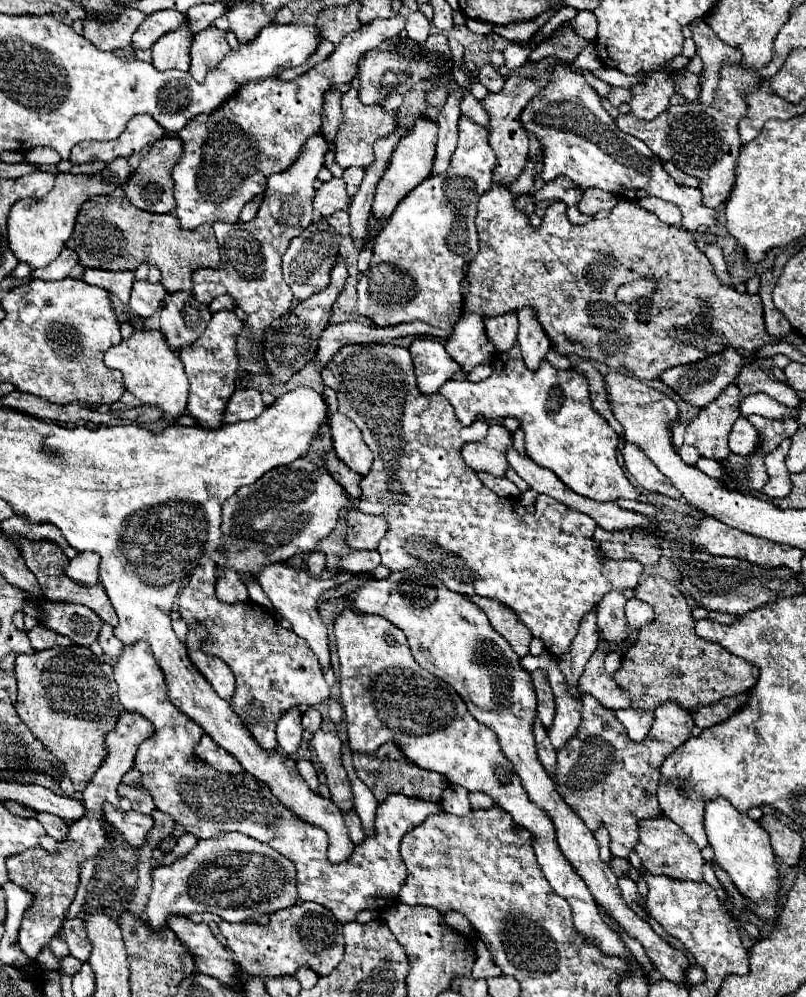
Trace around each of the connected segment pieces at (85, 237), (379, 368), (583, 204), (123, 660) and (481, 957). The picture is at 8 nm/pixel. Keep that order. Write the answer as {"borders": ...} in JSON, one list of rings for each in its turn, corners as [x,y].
{"borders":[[[[117,187],[109,195],[93,195],[81,207],[75,223],[75,235],[65,243],[79,255],[83,267],[105,271],[135,271],[141,263],[155,265],[161,271],[161,283],[167,293],[191,291],[191,273],[199,267],[217,267],[219,247],[209,223],[185,231],[179,227],[177,217],[145,213],[137,209]]],[[[349,345],[349,347],[343,347],[329,363],[327,367],[323,369],[323,383],[327,387],[331,387],[335,393],[337,393],[337,401],[339,401],[339,413],[347,415],[363,433],[363,439],[365,443],[369,445],[369,449],[373,451],[375,455],[375,461],[373,461],[373,467],[371,471],[361,479],[359,487],[361,487],[361,497],[357,501],[357,509],[361,513],[369,513],[369,515],[383,515],[385,521],[389,523],[389,529],[385,533],[385,537],[381,539],[379,543],[379,553],[381,553],[381,559],[383,559],[383,565],[389,569],[389,571],[397,571],[397,569],[407,569],[407,567],[425,567],[429,571],[433,571],[443,583],[447,589],[455,591],[455,593],[461,593],[461,595],[481,595],[481,597],[489,597],[489,599],[495,599],[507,607],[511,607],[517,615],[517,619],[531,631],[531,635],[535,639],[541,639],[545,649],[553,655],[553,657],[561,657],[563,653],[569,651],[575,635],[577,635],[577,629],[579,629],[579,623],[581,619],[593,611],[597,607],[597,603],[603,599],[605,593],[609,591],[625,591],[625,589],[633,589],[637,587],[639,579],[641,579],[641,573],[643,573],[643,565],[637,563],[637,561],[613,561],[613,559],[607,559],[603,557],[595,547],[593,547],[593,531],[597,527],[597,523],[575,511],[575,509],[569,509],[567,505],[559,503],[557,499],[549,497],[549,495],[539,495],[537,497],[537,511],[527,511],[519,501],[515,499],[505,499],[505,497],[499,497],[495,495],[491,489],[487,489],[477,473],[463,461],[461,457],[461,447],[467,443],[467,441],[481,441],[485,435],[487,435],[487,429],[489,429],[489,421],[475,421],[471,427],[465,427],[459,423],[459,419],[455,417],[455,411],[453,411],[453,405],[441,395],[441,393],[433,393],[433,395],[423,395],[419,389],[417,389],[417,383],[415,383],[415,373],[413,373],[413,363],[411,363],[411,355],[407,349],[403,347],[397,347],[397,345]]],[[[589,189],[583,193],[581,201],[579,201],[579,211],[585,215],[593,215],[595,211],[601,209],[613,209],[619,203],[619,197],[611,191],[603,191],[603,189]]],[[[137,641],[133,645],[125,645],[113,665],[113,675],[119,685],[121,705],[127,711],[139,711],[139,715],[145,715],[155,727],[155,735],[141,743],[137,751],[135,767],[141,771],[141,779],[133,783],[153,797],[155,809],[171,815],[175,823],[181,823],[185,831],[193,833],[197,839],[237,831],[271,845],[275,851],[293,861],[297,869],[299,899],[315,901],[327,907],[339,923],[351,923],[361,911],[381,911],[397,901],[397,893],[405,877],[405,865],[399,855],[401,837],[429,815],[441,813],[439,803],[425,803],[405,795],[389,795],[389,799],[377,807],[375,835],[365,837],[365,841],[355,847],[349,861],[331,867],[325,855],[325,831],[301,823],[287,807],[281,807],[281,803],[273,799],[269,787],[259,783],[253,775],[219,773],[193,755],[193,747],[203,735],[203,729],[169,703],[165,677],[157,667],[149,643]]],[[[477,939],[475,943],[475,965],[473,965],[473,973],[471,977],[475,979],[491,979],[491,977],[499,977],[501,973],[497,971],[497,965],[491,961],[489,949],[485,947],[485,943],[481,943],[481,939]]]]}

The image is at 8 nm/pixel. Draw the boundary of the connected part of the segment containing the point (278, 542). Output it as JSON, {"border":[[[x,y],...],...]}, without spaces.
{"border":[[[305,457],[295,459],[289,465],[281,465],[265,473],[261,479],[257,479],[257,483],[241,487],[237,495],[233,495],[223,503],[221,531],[225,533],[223,535],[223,553],[227,553],[225,559],[237,569],[241,577],[243,571],[255,577],[255,573],[261,571],[265,565],[287,561],[295,553],[311,553],[317,549],[319,541],[331,533],[341,509],[355,509],[355,503],[347,497],[343,485],[337,479],[333,479],[331,473],[325,471],[325,467],[319,467]]]}

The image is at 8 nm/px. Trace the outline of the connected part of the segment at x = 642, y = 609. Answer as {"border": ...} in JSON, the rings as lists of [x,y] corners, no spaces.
{"border":[[[629,599],[625,605],[625,613],[629,621],[629,631],[639,631],[655,618],[653,608],[647,603],[641,603],[639,599]]]}

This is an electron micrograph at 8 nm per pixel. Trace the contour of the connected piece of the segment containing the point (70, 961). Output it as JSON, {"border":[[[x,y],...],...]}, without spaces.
{"border":[[[65,957],[65,959],[61,961],[61,971],[67,973],[67,975],[71,975],[71,977],[77,975],[79,969],[81,969],[81,961],[75,959],[75,957]]]}

